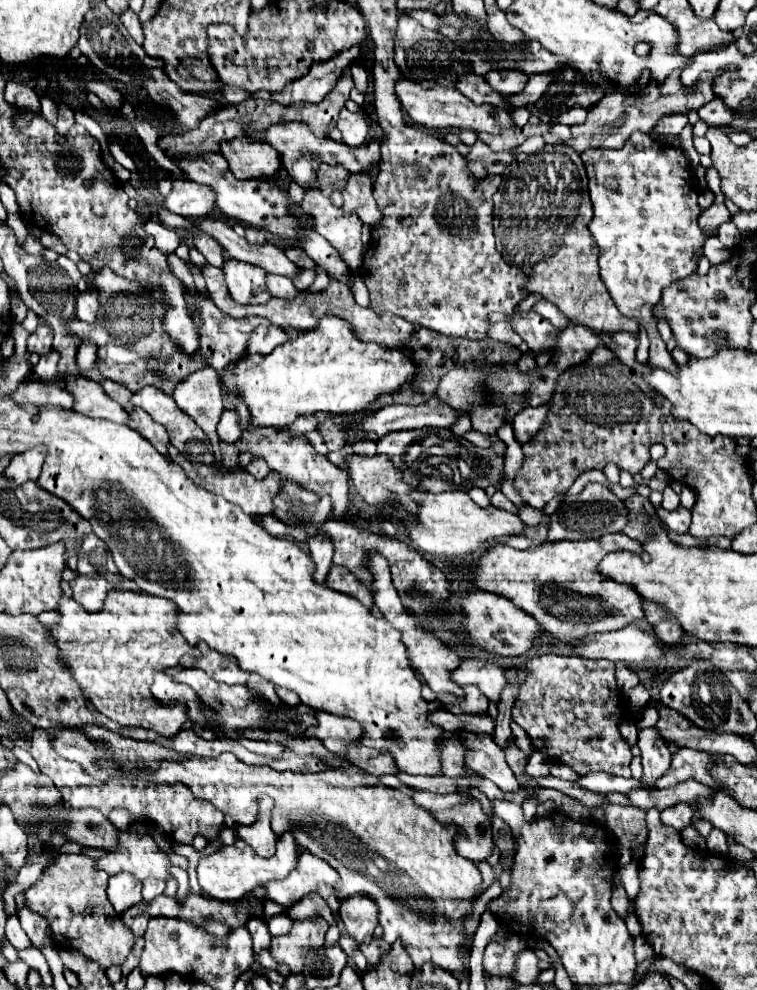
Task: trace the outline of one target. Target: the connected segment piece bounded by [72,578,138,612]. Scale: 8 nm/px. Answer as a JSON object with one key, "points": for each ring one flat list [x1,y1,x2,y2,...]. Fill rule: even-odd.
{"points":[[88,578,86,584,84,582,72,582,72,588,74,588,74,600,78,604,84,606,84,610,88,612,96,612,100,610,100,606,104,606,104,598,108,596,110,590,122,590,122,591,136,591,137,585,134,581,123,579,120,584,114,584,106,578]]}

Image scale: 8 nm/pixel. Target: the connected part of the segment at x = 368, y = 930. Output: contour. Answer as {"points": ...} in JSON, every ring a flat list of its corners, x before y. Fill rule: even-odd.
{"points":[[355,894,342,901,340,918,356,942,370,942,378,923,378,908,368,896]]}

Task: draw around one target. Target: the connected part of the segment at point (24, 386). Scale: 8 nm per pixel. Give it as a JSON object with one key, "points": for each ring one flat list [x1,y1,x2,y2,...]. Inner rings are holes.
{"points":[[26,380,18,386,18,390,12,394,12,398,16,402,32,402,32,404,56,404,56,406,64,406,66,410,72,408,74,398,72,394,68,394,66,388,60,388,52,382,42,382,42,380]]}

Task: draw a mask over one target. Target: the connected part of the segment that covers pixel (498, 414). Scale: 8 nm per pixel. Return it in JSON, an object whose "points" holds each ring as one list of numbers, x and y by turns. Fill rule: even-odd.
{"points":[[480,406,472,412,472,428,484,436,496,436,504,422,504,406]]}

